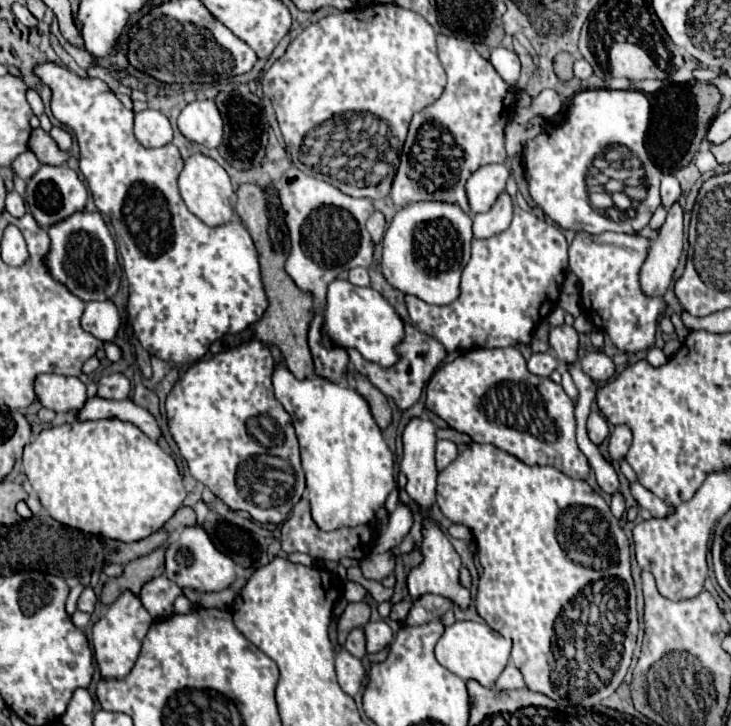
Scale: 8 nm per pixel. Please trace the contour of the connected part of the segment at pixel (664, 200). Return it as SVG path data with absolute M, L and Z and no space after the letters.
M665 175L661 179L661 205L665 209L671 209L673 203L677 203L677 199L681 197L681 187L679 181L675 179L675 175Z

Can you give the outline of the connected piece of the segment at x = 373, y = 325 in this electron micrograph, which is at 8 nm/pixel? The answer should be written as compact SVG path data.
M335 279L327 289L327 305L323 311L323 331L339 347L355 347L365 359L391 367L397 361L393 347L401 341L403 319L393 311L393 307L371 287L357 287L345 279Z

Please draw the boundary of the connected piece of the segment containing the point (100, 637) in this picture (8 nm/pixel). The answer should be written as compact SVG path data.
M123 591L117 597L117 601L109 605L107 613L101 619L97 619L97 623L92 628L95 659L103 679L123 679L131 671L133 663L137 661L141 641L147 635L151 623L153 623L153 617L149 615L149 611L145 611L141 599L133 591Z

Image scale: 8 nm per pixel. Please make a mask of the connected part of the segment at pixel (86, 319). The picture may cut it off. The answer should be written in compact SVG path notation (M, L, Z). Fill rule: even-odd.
M111 301L85 305L81 327L93 337L97 337L99 341L113 341L119 325L121 325L121 317Z

